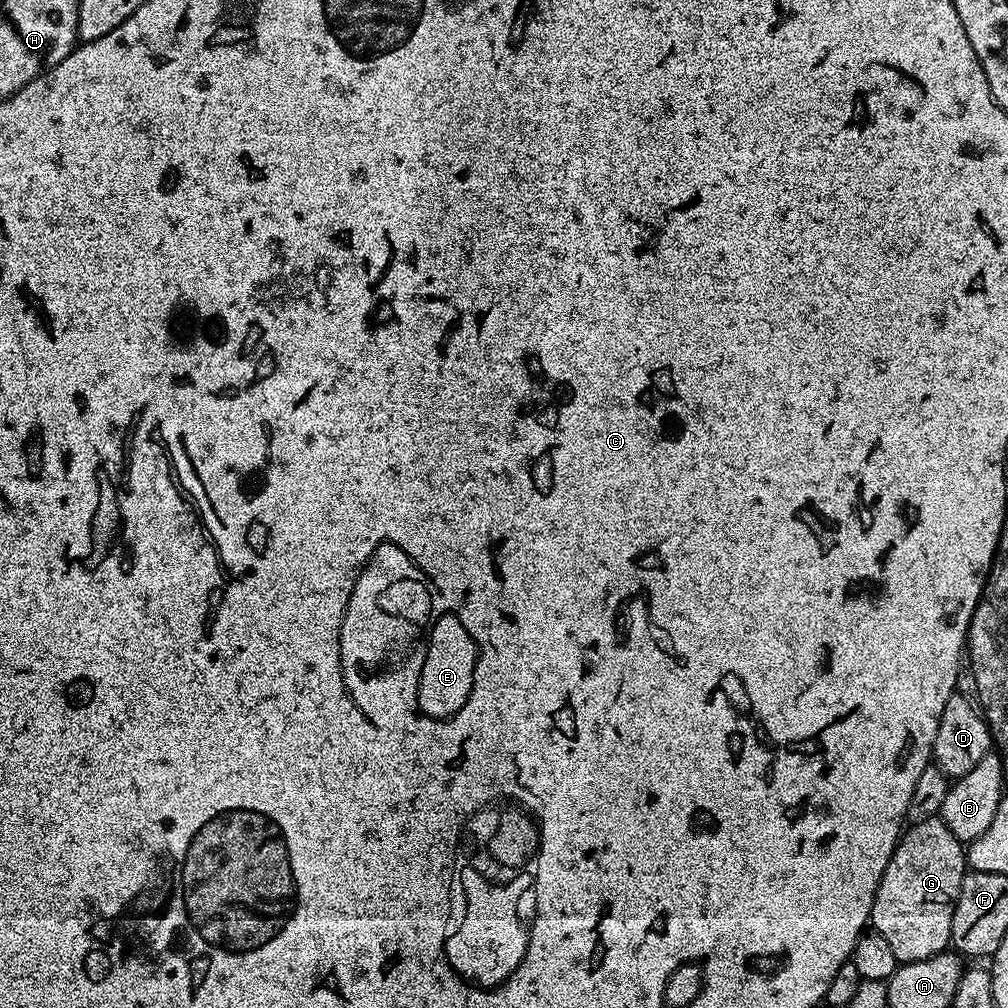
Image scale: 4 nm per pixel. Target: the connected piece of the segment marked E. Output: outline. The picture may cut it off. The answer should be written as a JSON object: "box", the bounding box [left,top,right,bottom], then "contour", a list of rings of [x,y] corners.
{"box":[418,612,479,720],"contour":[[[453,612],[445,613],[441,617],[439,615],[429,629],[427,654],[424,655],[418,686],[419,708],[424,716],[436,720],[451,719],[465,704],[473,686],[479,656],[479,649],[461,620]]]}

